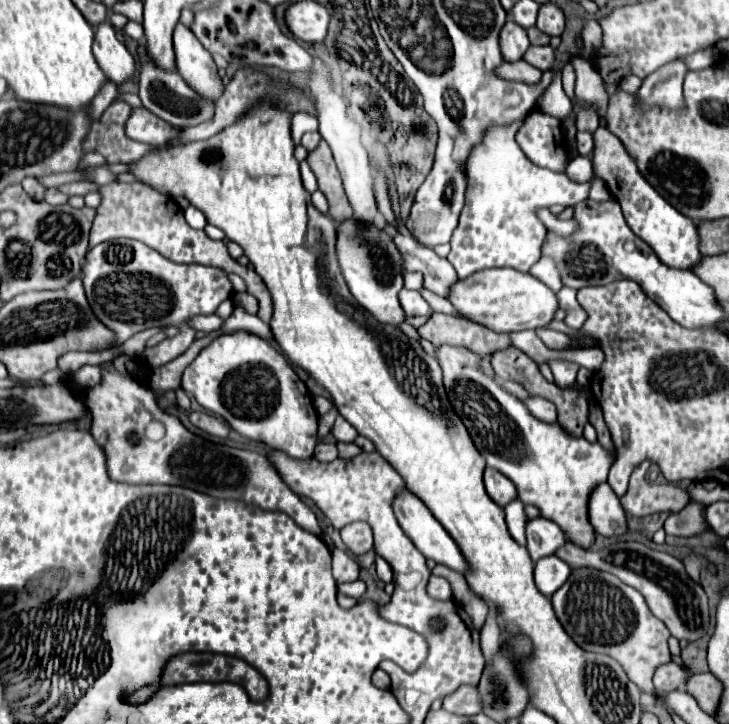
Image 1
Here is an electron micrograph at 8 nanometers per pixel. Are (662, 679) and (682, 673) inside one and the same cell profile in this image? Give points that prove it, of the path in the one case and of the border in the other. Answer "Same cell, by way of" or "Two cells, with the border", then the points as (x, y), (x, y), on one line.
Same cell, by way of (674, 677)

